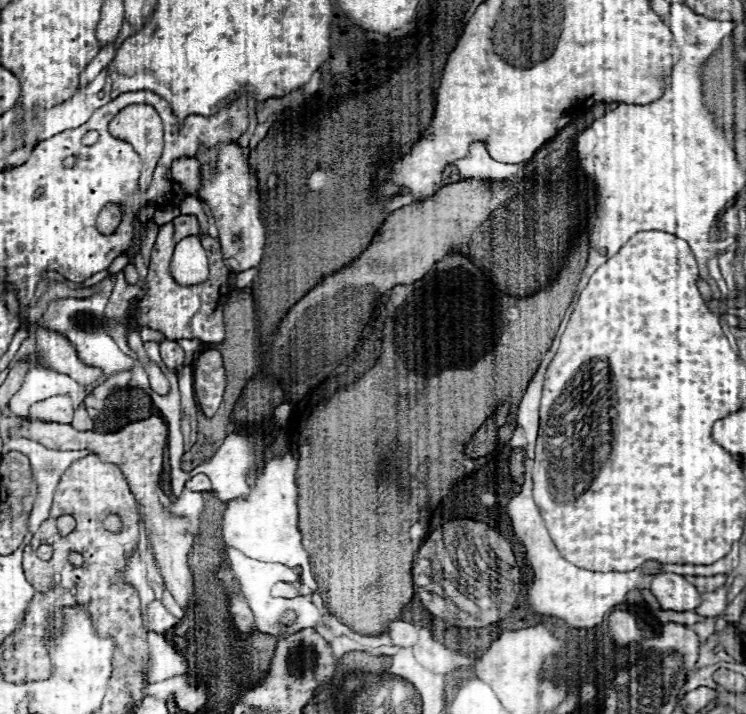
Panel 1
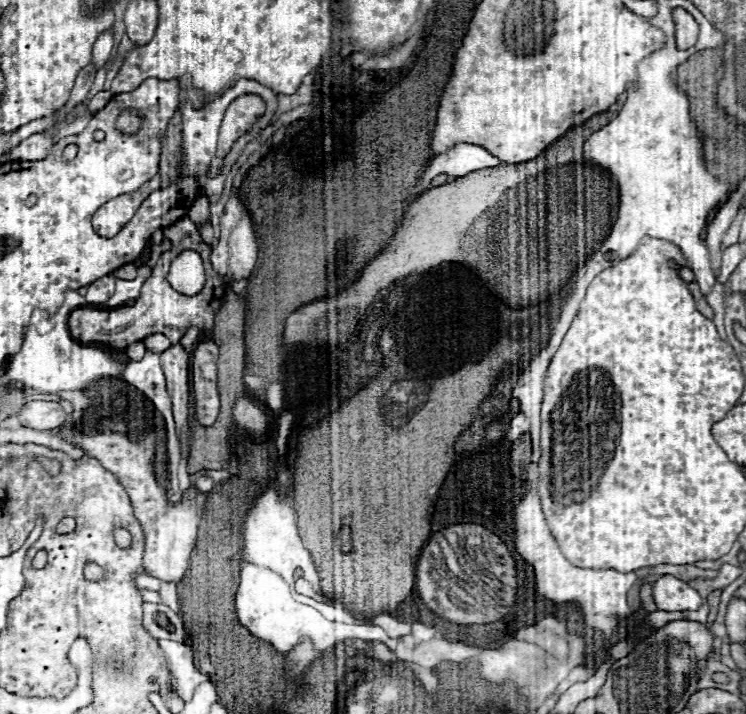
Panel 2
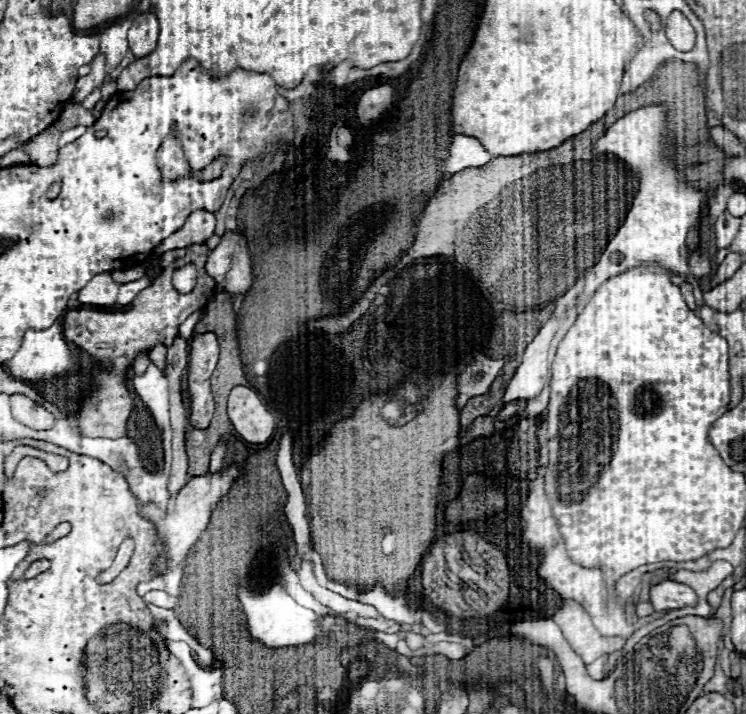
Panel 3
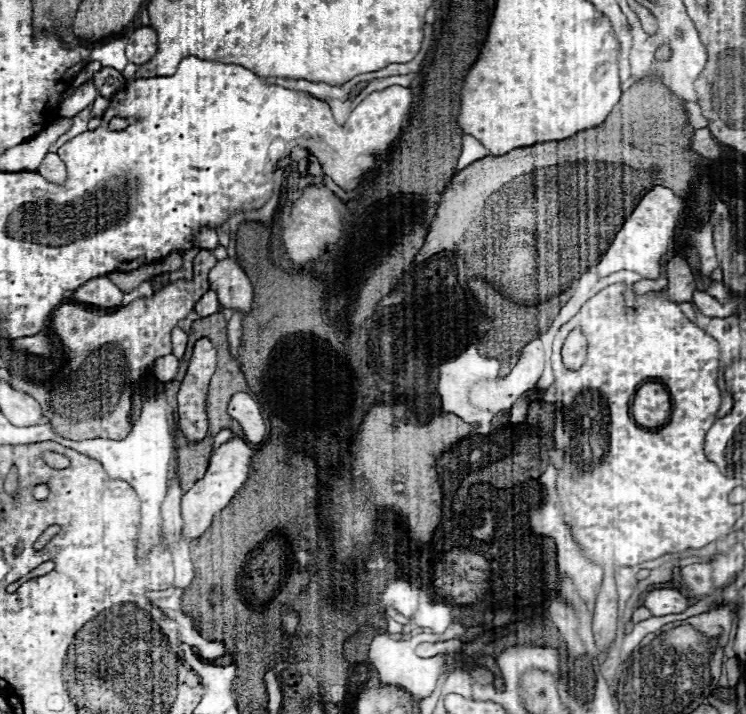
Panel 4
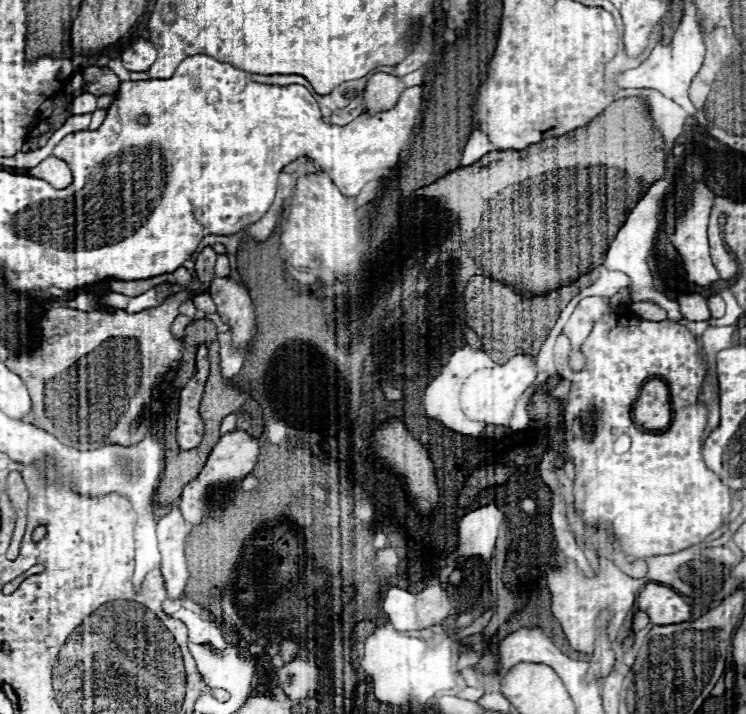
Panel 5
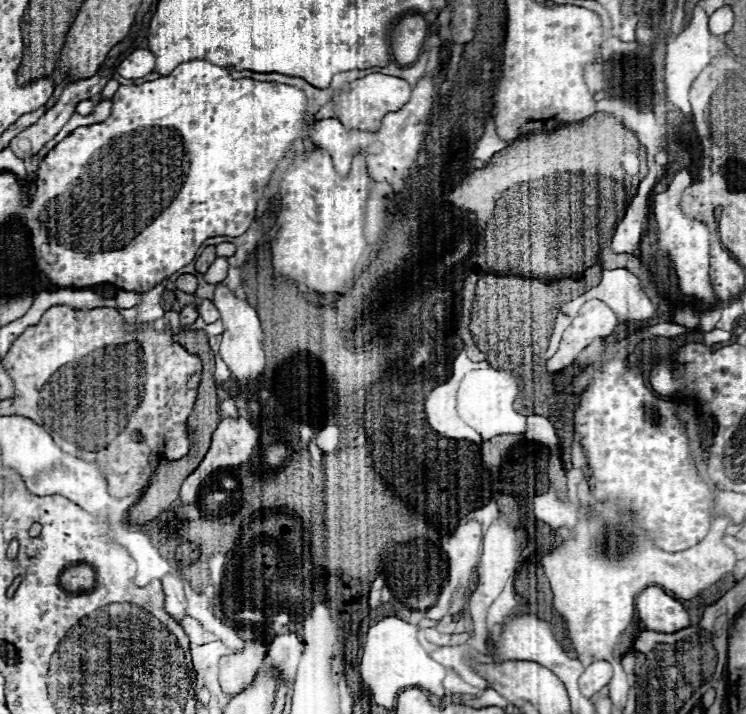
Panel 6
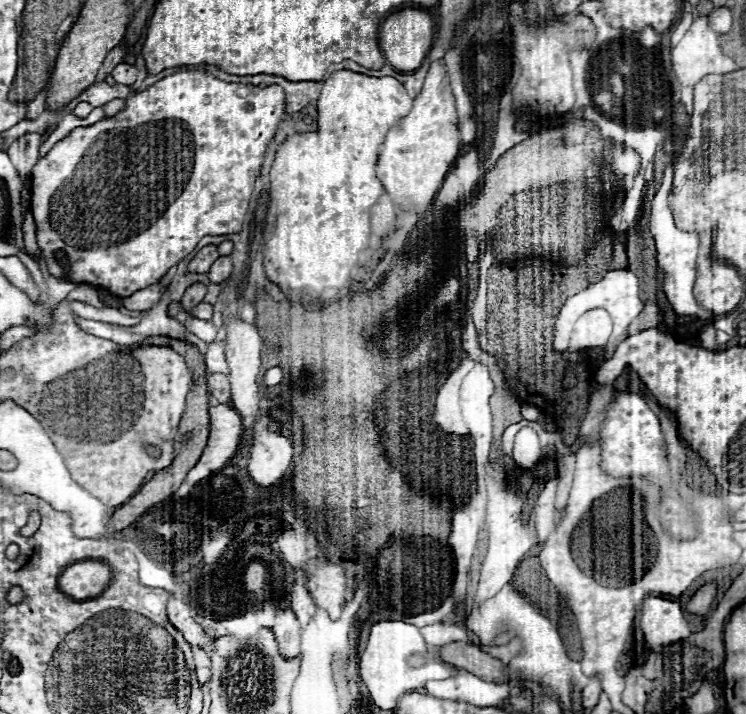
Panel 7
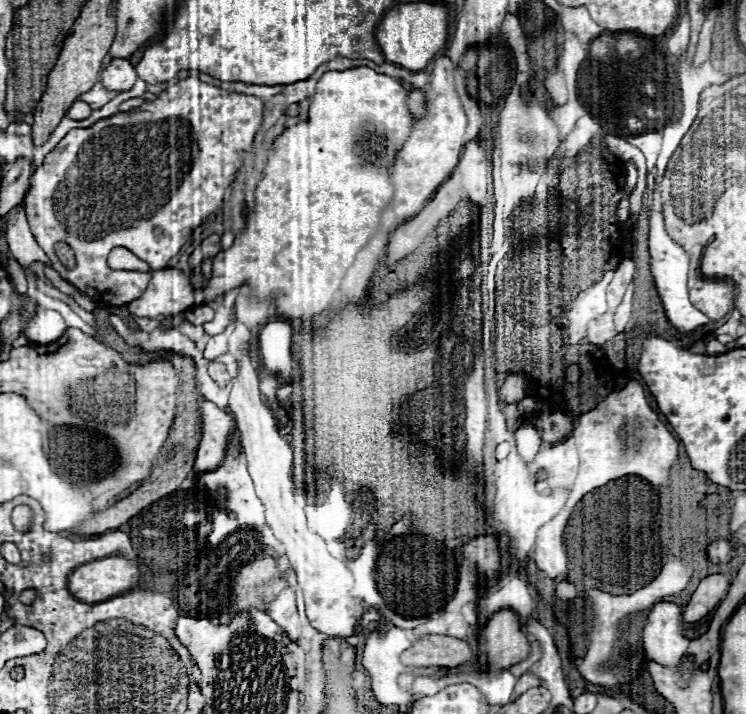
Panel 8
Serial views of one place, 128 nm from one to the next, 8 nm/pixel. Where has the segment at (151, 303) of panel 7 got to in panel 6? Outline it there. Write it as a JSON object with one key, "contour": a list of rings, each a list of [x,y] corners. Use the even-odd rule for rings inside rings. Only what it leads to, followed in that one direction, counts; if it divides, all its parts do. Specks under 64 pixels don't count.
{"contour":[[[122,290],[116,294],[116,304],[118,304],[118,308],[132,308],[140,302],[140,298],[142,298],[142,294],[138,294],[138,292],[124,292]]]}

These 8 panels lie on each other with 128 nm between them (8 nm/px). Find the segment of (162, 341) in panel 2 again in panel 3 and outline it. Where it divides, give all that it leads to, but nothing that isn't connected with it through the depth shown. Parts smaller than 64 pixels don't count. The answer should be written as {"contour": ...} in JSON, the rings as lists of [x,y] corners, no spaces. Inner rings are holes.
{"contour":[[[156,344],[154,348],[150,348],[148,356],[160,370],[164,370],[164,366],[166,366],[166,346],[164,344]]]}

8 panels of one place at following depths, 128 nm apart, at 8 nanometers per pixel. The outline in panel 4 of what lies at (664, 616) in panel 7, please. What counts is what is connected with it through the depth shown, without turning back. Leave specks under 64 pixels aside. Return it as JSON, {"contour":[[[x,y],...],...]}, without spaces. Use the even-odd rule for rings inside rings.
{"contour":[[[658,588],[652,590],[644,606],[654,614],[654,616],[666,616],[666,614],[680,614],[688,608],[688,600],[674,588]]]}

